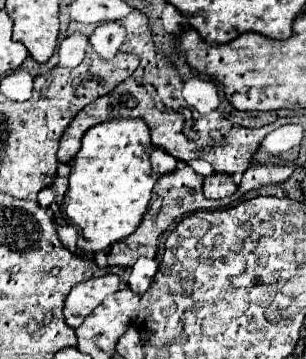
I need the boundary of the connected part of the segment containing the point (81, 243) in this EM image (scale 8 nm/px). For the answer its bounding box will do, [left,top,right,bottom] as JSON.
[64,119,158,251]

